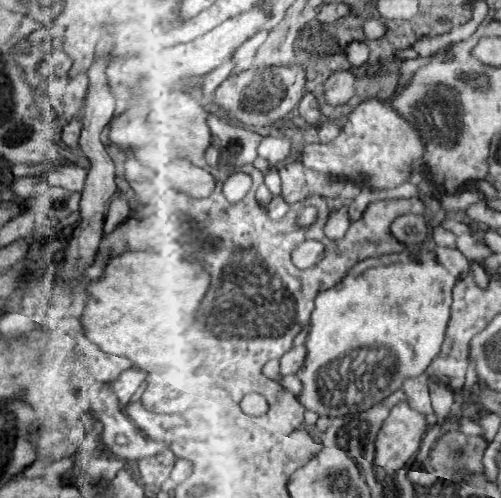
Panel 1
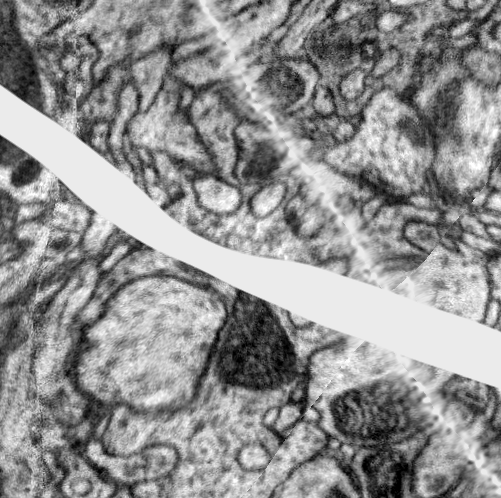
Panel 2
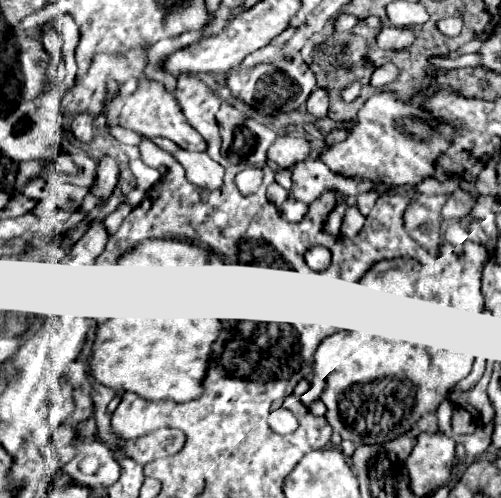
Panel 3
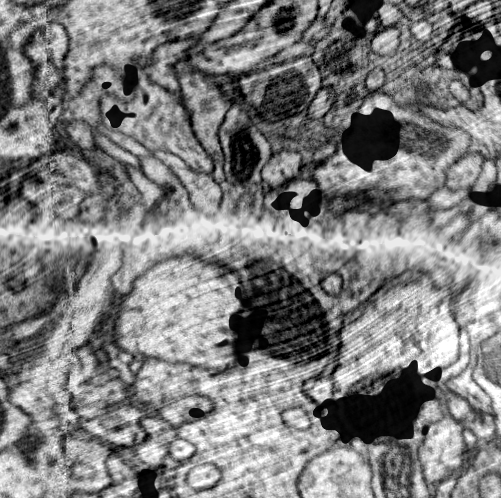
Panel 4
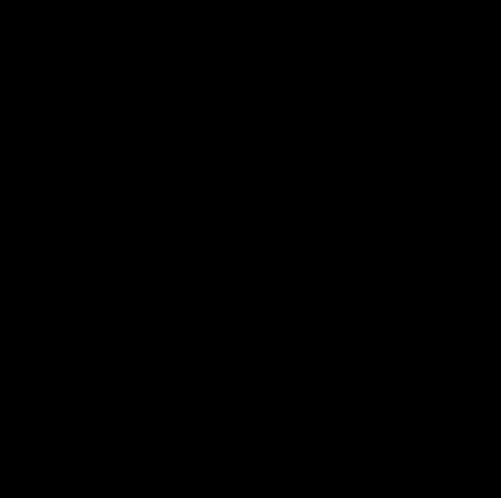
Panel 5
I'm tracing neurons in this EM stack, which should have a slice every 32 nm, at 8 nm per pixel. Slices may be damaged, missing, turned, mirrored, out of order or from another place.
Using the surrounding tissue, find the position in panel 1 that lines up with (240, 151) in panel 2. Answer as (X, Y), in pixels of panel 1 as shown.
(211, 138)

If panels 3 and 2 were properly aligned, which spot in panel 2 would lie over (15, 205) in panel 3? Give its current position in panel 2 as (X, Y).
(4, 250)

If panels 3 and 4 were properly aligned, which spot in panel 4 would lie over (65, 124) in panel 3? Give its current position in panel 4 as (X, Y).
(57, 127)

